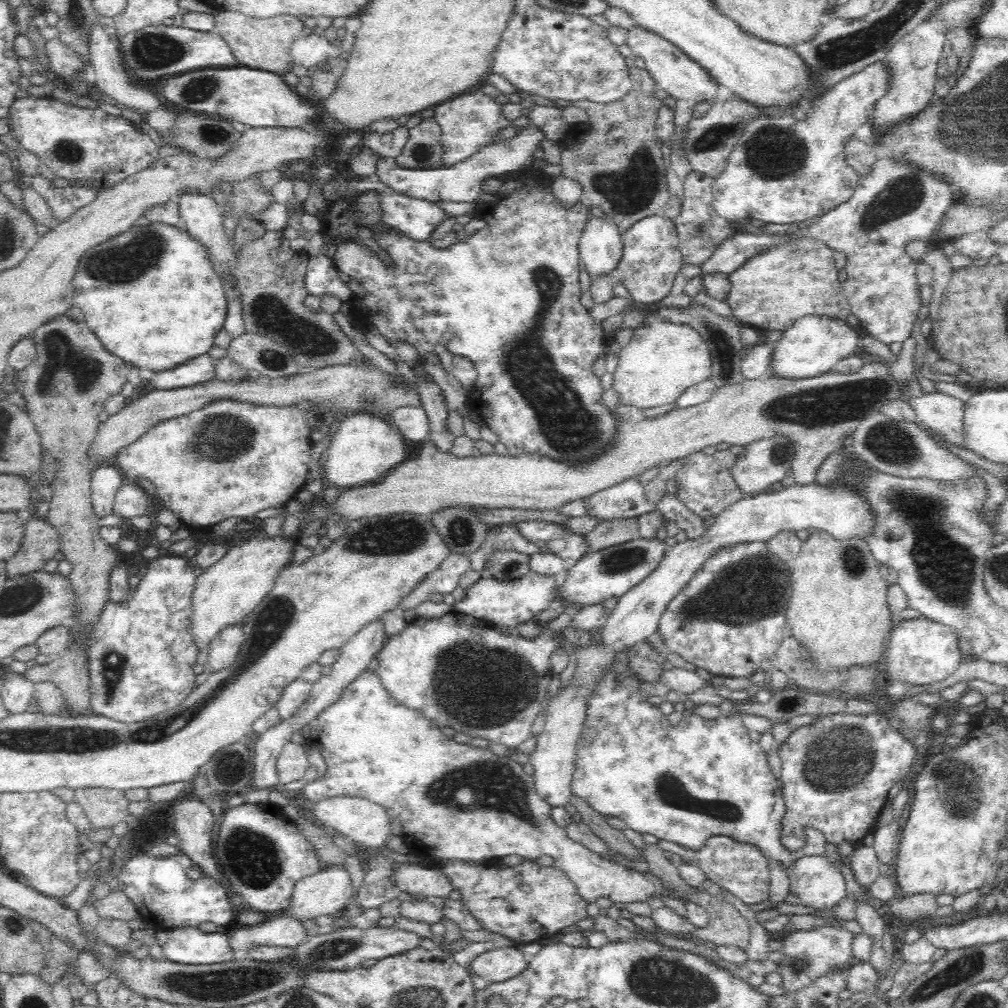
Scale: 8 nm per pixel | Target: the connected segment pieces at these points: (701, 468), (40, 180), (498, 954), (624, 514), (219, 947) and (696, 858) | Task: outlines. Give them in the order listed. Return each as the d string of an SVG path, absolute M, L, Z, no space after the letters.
M702 451L692 453L692 455L681 460L683 464L676 477L673 478L676 480L676 492L674 492L674 495L676 495L680 503L696 516L704 519L709 518L709 516L717 517L731 504L736 504L744 497L744 494L738 483L733 479L731 472L719 465L714 456L708 456Z
M24 175L18 177L17 182L30 185L46 201L60 223L66 222L79 208L94 202L98 193L95 189L78 186L56 187L42 175Z
M494 948L478 956L470 965L469 972L491 983L506 982L521 975L529 965L520 949Z
M638 477L627 478L624 482L612 488L597 492L586 500L590 516L597 516L602 521L623 518L637 518L640 515L656 510L644 497L644 487L638 482Z
M198 927L157 931L164 958L182 964L220 964L239 957L221 929L204 933Z
M712 836L706 846L698 852L687 850L674 842L660 840L656 845L662 851L669 851L680 855L685 864L698 866L704 872L706 879L734 894L744 904L760 904L766 902L770 892L771 874L768 869L769 860L760 848L746 842L734 840L728 836Z

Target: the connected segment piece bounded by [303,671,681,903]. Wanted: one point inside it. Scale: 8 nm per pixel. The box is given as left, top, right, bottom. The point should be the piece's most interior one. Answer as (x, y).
(467, 805)

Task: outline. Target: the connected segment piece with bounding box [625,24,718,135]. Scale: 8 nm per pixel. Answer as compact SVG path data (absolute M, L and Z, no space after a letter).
M635 24L632 28L628 28L625 44L630 47L632 57L644 60L645 69L655 81L656 89L662 89L674 98L675 130L676 135L680 135L692 120L692 108L700 102L712 101L716 96L718 83L710 77L706 69L692 61L670 41L641 26Z

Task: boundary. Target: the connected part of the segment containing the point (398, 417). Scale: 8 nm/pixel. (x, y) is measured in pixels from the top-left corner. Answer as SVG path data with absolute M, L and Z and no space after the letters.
M402 407L391 412L392 426L406 442L417 444L428 437L428 419L422 407Z

